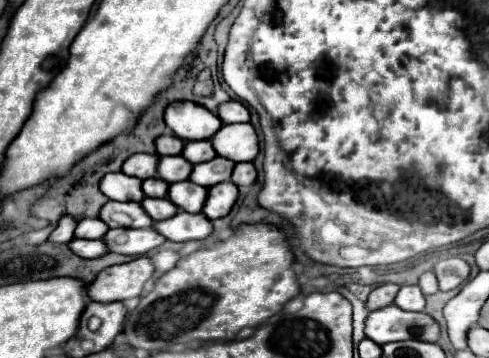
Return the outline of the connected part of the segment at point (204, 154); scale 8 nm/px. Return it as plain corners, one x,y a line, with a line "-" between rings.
198,140
198,142
186,142
182,156
192,162
192,164
200,164
200,162
208,162
216,156
216,150
212,148
210,140

